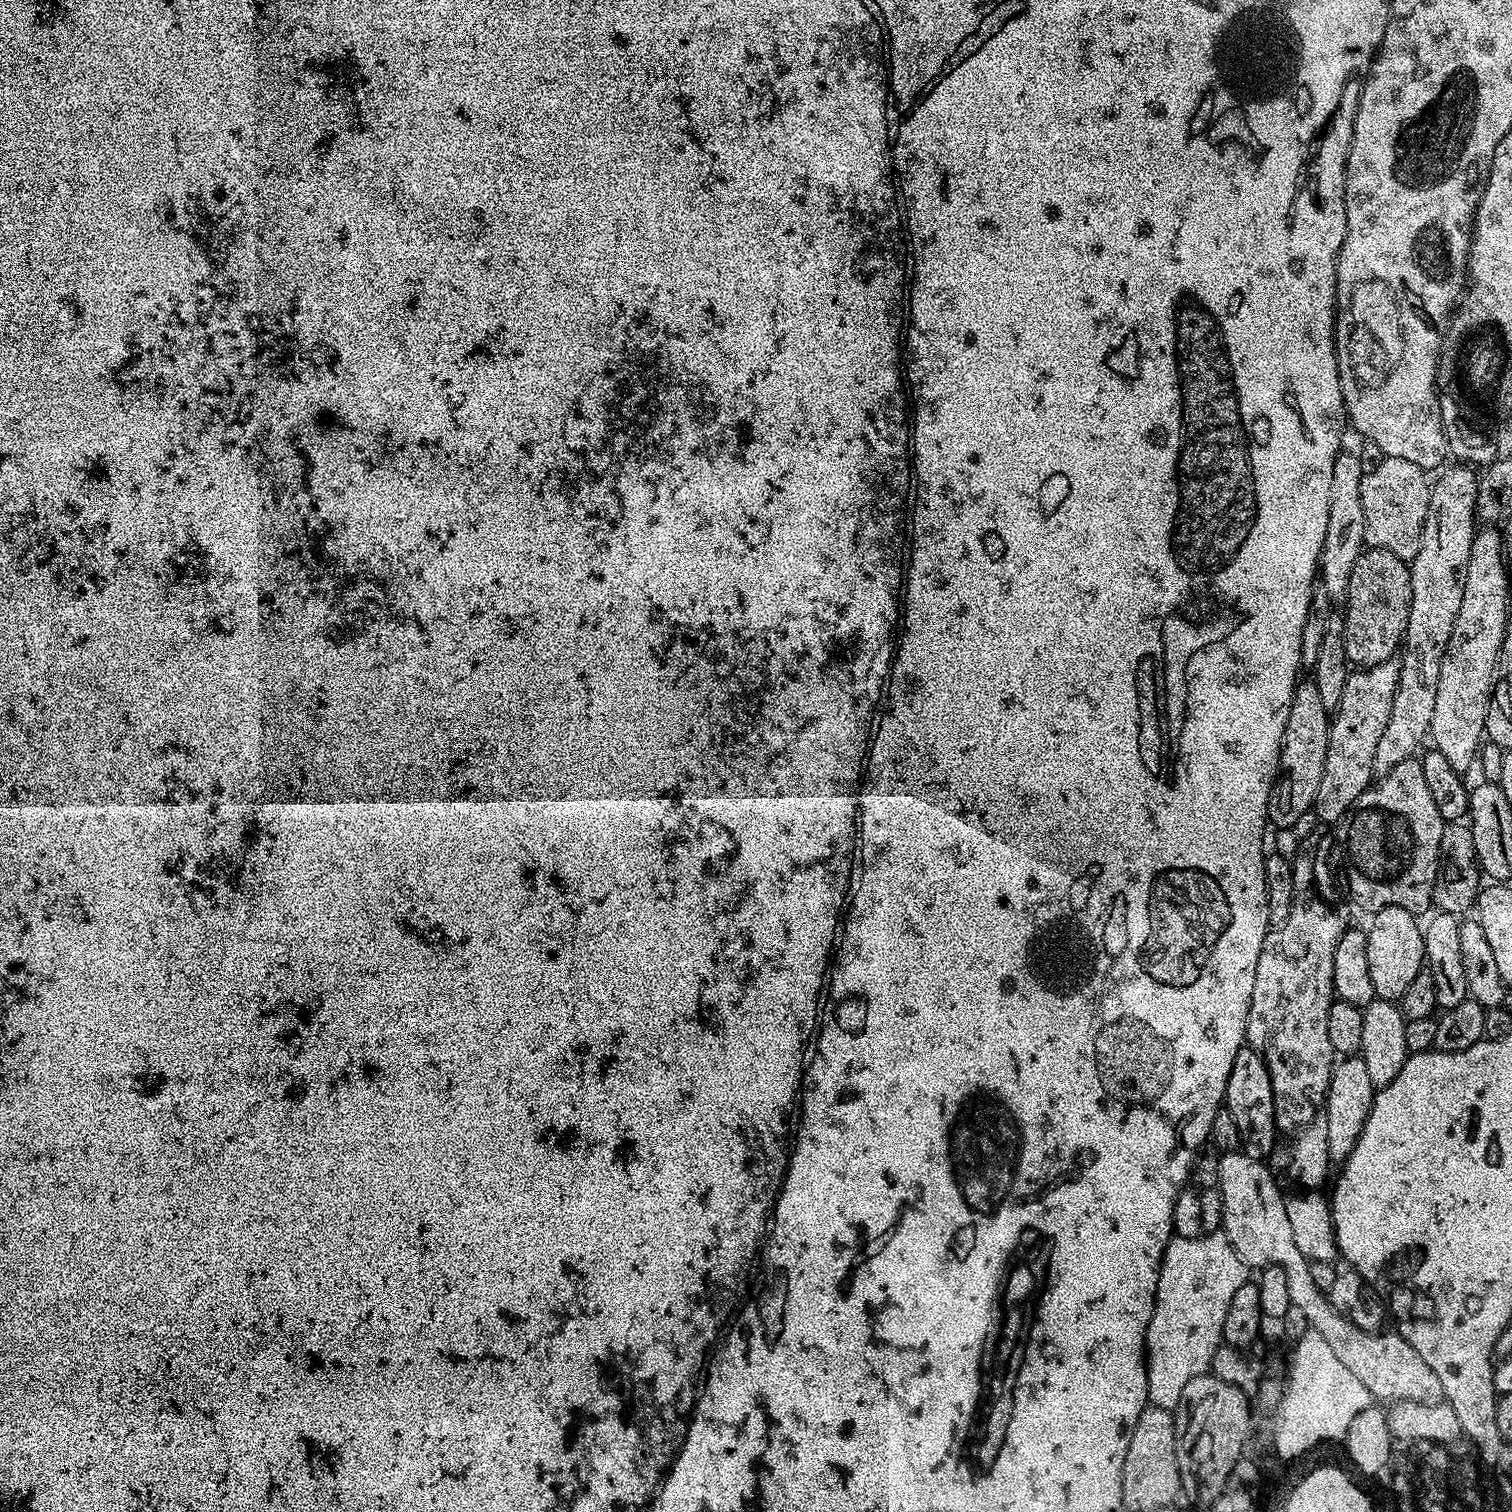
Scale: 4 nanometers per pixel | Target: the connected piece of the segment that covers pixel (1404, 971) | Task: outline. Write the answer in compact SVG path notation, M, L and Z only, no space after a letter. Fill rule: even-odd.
M1386 906L1375 909L1372 925L1367 925L1368 941L1366 942L1366 958L1370 961L1370 978L1374 982L1374 990L1381 1000L1399 1002L1402 994L1406 994L1410 982L1418 978L1418 974L1426 966L1424 959L1424 929L1417 913L1406 910L1402 906Z

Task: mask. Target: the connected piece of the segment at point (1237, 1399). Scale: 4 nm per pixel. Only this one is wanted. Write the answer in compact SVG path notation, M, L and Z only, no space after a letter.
M1205 1374L1190 1378L1186 1390L1182 1390L1182 1398L1174 1410L1176 1417L1176 1457L1180 1471L1180 1487L1183 1495L1192 1500L1211 1502L1222 1494L1222 1486L1226 1486L1226 1478L1230 1470L1234 1470L1234 1462L1244 1455L1244 1443L1248 1440L1248 1431L1252 1428L1252 1408L1248 1405L1249 1393L1238 1390L1221 1376Z

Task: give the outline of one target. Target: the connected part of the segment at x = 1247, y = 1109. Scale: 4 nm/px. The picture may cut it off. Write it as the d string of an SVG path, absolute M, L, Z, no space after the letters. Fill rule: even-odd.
M1247 1046L1238 1050L1238 1058L1234 1058L1224 1098L1228 1112L1234 1122L1238 1122L1242 1151L1255 1160L1268 1158L1276 1144L1278 1129L1274 1114L1274 1090L1270 1086L1270 1070L1260 1053Z

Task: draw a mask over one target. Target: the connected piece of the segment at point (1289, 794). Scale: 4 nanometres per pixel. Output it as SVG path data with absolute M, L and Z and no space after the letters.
M1311 678L1297 683L1290 706L1290 718L1286 718L1286 734L1280 751L1280 771L1272 786L1268 803L1268 822L1273 829L1294 828L1298 818L1314 808L1318 794L1318 782L1322 782L1322 770L1326 766L1328 749L1328 725L1330 714L1322 706L1318 686Z

